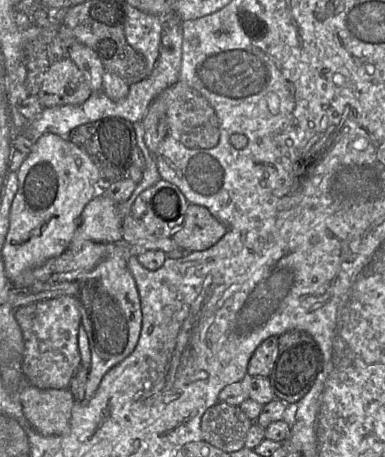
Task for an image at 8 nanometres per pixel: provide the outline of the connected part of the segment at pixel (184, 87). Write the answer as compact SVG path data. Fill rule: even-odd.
M177 81L159 95L166 107L167 135L188 148L212 148L219 140L219 121L209 102L196 90L182 81Z

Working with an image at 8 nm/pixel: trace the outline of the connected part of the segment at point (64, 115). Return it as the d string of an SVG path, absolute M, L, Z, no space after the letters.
M104 91L92 92L89 98L79 105L61 105L50 108L44 108L37 95L30 95L17 105L19 111L31 121L28 129L20 133L25 135L31 141L36 141L39 137L46 133L52 133L64 138L68 138L72 129L75 127L100 120L107 117L118 117L114 108L99 103L99 98L110 99Z

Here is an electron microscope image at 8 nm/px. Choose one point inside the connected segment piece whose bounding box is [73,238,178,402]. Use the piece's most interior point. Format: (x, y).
(108, 299)

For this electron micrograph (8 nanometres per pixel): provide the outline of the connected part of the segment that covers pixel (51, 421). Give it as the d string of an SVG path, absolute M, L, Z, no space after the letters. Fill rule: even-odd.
M25 385L20 392L23 412L41 435L61 436L70 430L75 399L69 389L45 389Z

